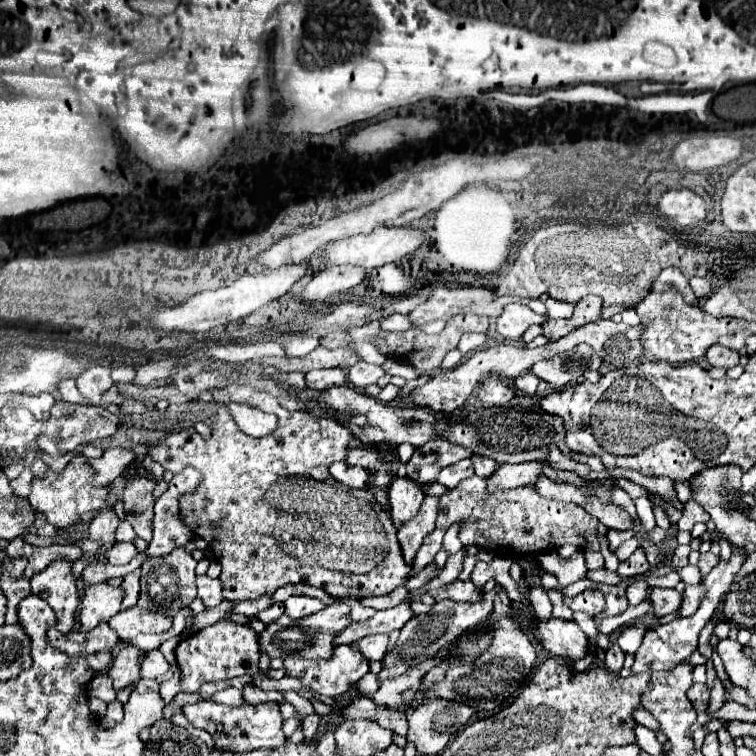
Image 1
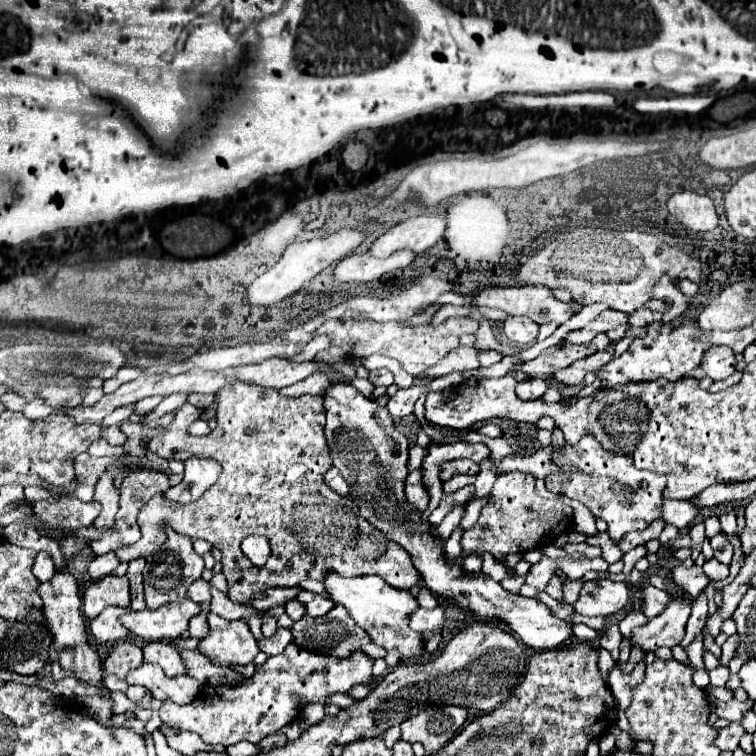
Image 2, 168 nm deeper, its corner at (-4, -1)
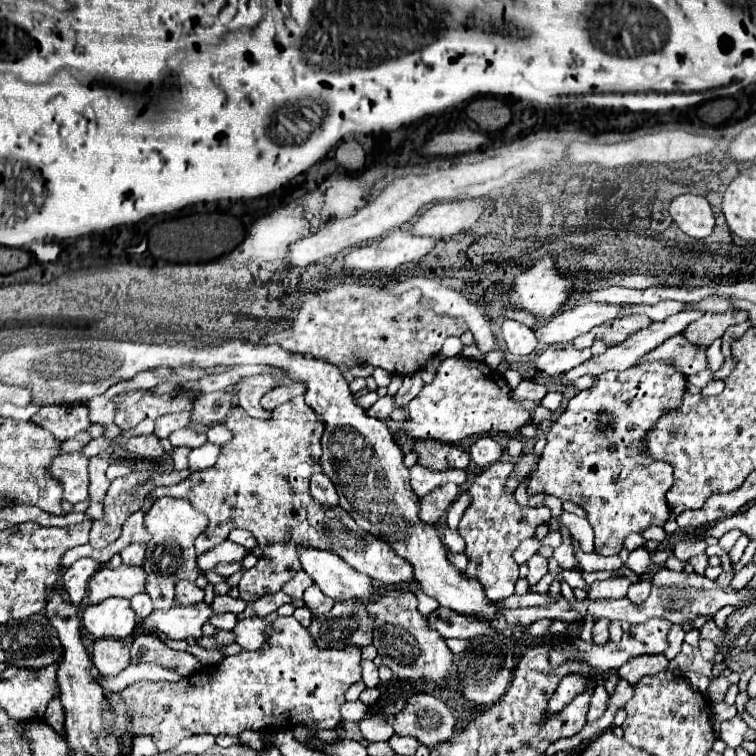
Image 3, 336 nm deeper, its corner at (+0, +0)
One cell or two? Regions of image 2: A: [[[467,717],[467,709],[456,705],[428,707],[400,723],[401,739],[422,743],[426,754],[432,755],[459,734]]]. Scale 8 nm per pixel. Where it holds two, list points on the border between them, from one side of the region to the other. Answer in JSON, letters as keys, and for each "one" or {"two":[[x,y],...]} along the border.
{"A":"one"}

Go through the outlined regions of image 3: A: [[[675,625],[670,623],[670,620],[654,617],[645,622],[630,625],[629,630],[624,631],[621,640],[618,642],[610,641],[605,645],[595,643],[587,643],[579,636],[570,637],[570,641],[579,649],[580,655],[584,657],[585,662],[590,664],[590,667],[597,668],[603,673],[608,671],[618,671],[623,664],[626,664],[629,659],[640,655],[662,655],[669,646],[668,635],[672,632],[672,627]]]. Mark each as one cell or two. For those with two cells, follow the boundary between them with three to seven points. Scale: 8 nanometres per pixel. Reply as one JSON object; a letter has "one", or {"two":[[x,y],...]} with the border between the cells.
{"A":"one"}

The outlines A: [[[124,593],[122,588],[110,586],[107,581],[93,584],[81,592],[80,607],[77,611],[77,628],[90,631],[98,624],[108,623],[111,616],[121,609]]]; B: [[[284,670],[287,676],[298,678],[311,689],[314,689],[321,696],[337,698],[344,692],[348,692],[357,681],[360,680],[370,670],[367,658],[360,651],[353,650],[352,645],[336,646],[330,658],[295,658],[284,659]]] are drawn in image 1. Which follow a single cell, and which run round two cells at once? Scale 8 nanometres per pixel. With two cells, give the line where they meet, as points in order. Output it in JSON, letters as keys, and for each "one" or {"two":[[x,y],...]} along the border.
{"A":"one","B":"one"}

